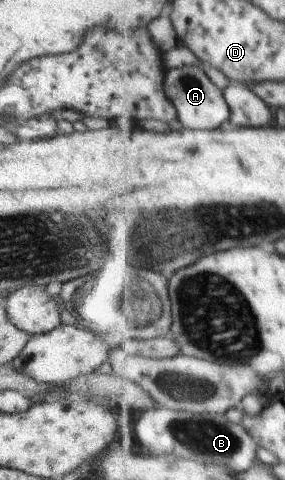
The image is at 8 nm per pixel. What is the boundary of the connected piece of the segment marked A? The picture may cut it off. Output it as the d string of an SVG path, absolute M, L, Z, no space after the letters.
M188 65L188 67L168 70L167 95L174 103L178 120L184 127L216 129L231 121L231 107L224 98L224 90L210 81L210 77L204 73L201 66Z

